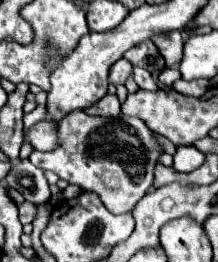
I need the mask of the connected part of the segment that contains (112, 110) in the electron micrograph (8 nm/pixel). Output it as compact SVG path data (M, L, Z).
M106 94L100 102L90 106L86 110L86 114L92 114L92 116L120 116L120 102L118 102L116 94Z

